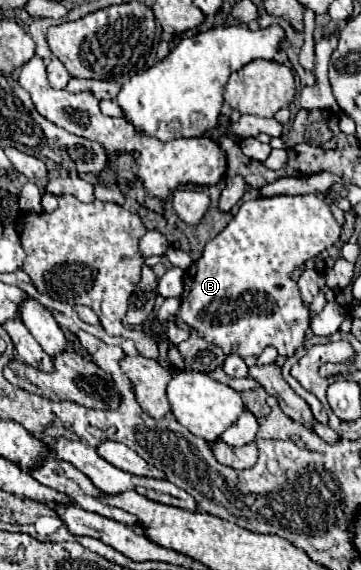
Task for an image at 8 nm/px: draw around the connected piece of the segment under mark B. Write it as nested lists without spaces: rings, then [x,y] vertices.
[[[314,194],[270,196],[244,202],[228,226],[206,244],[202,258],[186,270],[178,322],[186,322],[198,330],[202,338],[220,346],[224,354],[242,354],[244,358],[260,356],[266,346],[276,346],[278,354],[292,356],[310,328],[310,306],[302,300],[296,282],[290,280],[290,272],[330,248],[338,236],[340,224],[330,214],[328,204]]]

